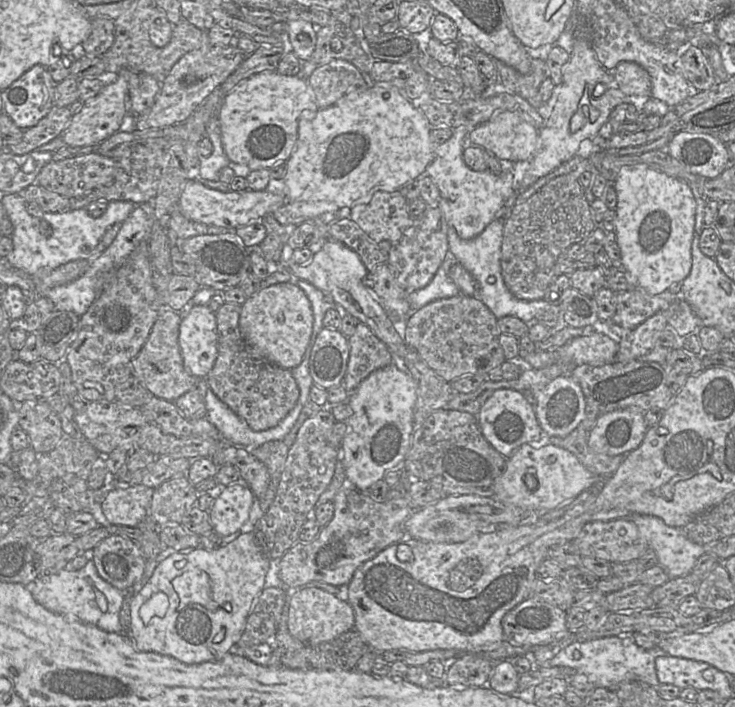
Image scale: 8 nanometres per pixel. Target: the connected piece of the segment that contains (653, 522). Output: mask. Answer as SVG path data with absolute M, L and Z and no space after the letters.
M632 514L622 518L629 518L636 524L648 548L654 550L657 564L669 579L691 573L697 560L705 553L705 547L710 545L691 542L684 535L682 528L670 527L655 516Z

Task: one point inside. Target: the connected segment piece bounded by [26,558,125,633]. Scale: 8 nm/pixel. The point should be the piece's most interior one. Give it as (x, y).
(71, 593)

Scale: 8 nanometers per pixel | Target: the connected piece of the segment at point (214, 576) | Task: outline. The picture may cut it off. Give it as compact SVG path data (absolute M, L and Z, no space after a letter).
M241 531L231 542L223 544L214 550L206 550L203 547L199 547L189 552L168 551L156 560L158 564L151 578L144 584L139 585L136 592L130 598L129 636L133 640L136 649L142 652L156 652L162 655L172 656L185 664L220 660L228 652L234 650L240 635L245 629L247 617L263 590L265 577L270 565L270 560L261 553L255 542L254 532Z

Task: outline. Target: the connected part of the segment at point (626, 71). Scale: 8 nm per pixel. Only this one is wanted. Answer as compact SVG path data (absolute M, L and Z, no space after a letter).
M620 62L613 71L609 71L614 76L618 88L627 96L637 96L638 98L650 98L651 78L649 73L633 62Z

